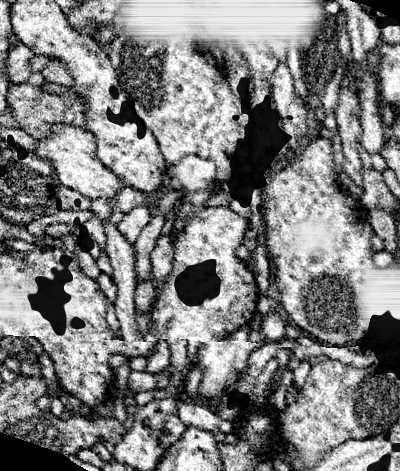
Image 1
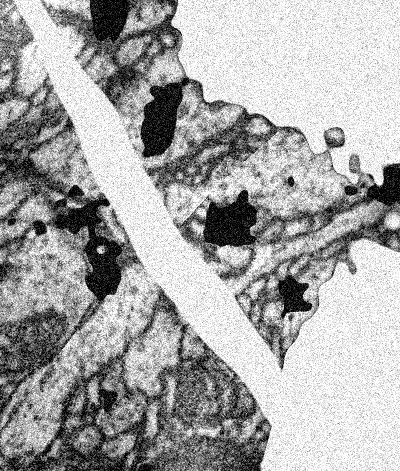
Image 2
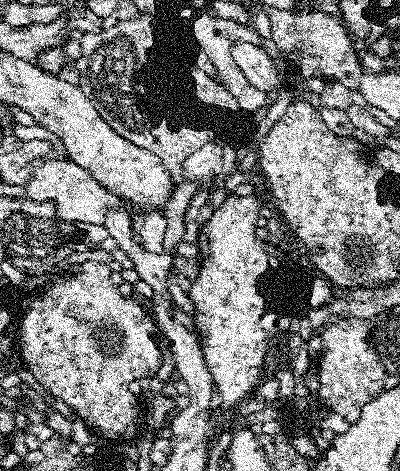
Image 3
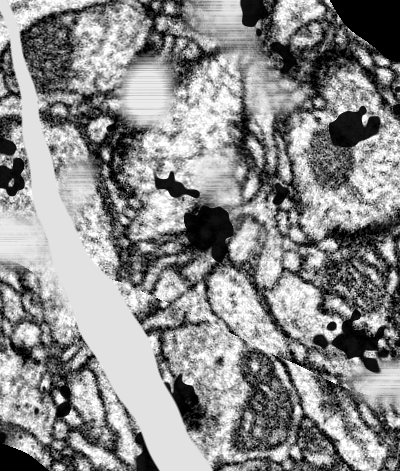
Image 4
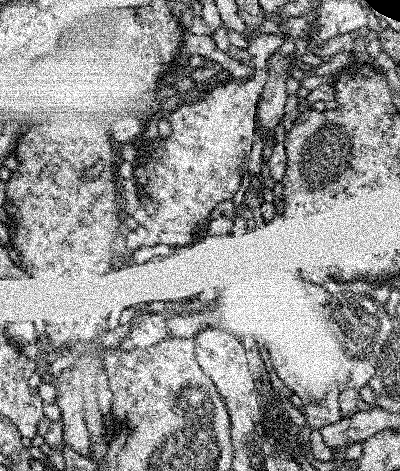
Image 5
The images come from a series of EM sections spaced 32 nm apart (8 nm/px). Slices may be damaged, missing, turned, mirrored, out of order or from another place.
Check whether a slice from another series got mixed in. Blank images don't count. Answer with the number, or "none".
none

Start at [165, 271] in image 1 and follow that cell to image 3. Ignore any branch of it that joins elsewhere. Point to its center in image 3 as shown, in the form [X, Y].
[191, 252]

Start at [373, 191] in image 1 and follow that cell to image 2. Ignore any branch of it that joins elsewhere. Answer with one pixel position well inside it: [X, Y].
[104, 67]

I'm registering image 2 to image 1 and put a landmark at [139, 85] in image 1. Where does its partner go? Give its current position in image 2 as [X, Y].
[40, 343]

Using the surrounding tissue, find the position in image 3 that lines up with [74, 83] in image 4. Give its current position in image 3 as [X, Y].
[360, 323]

